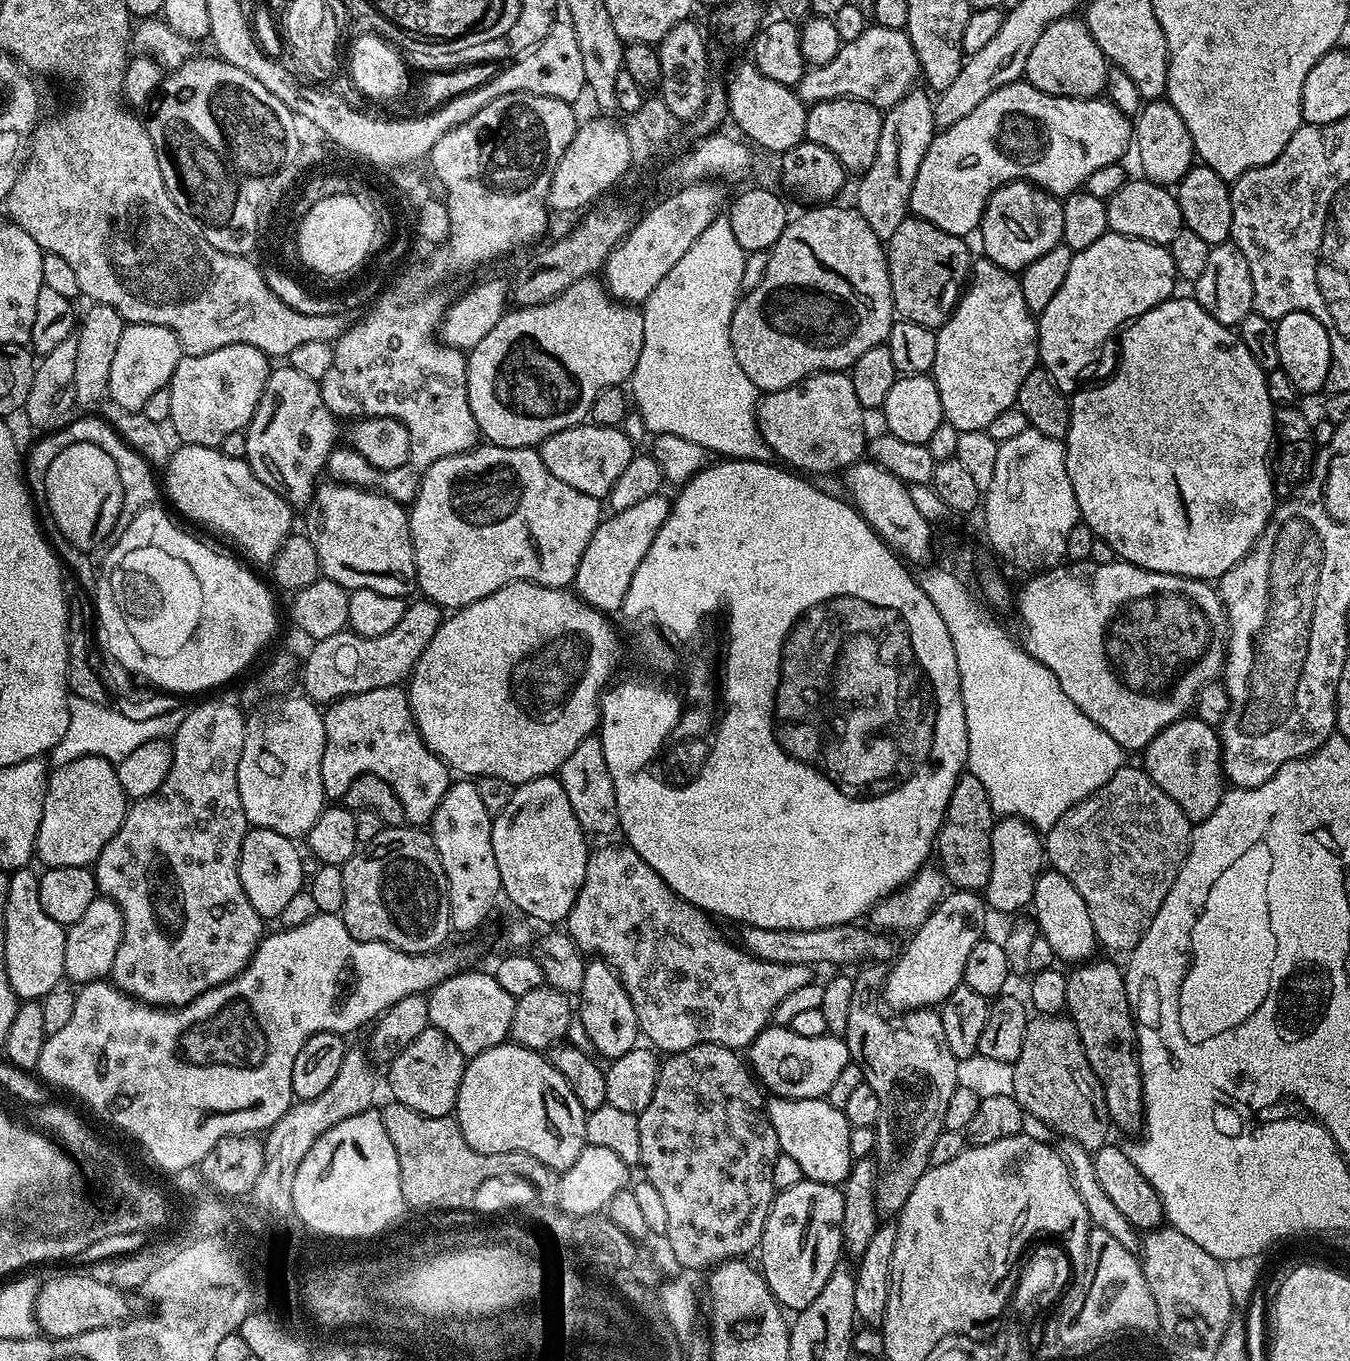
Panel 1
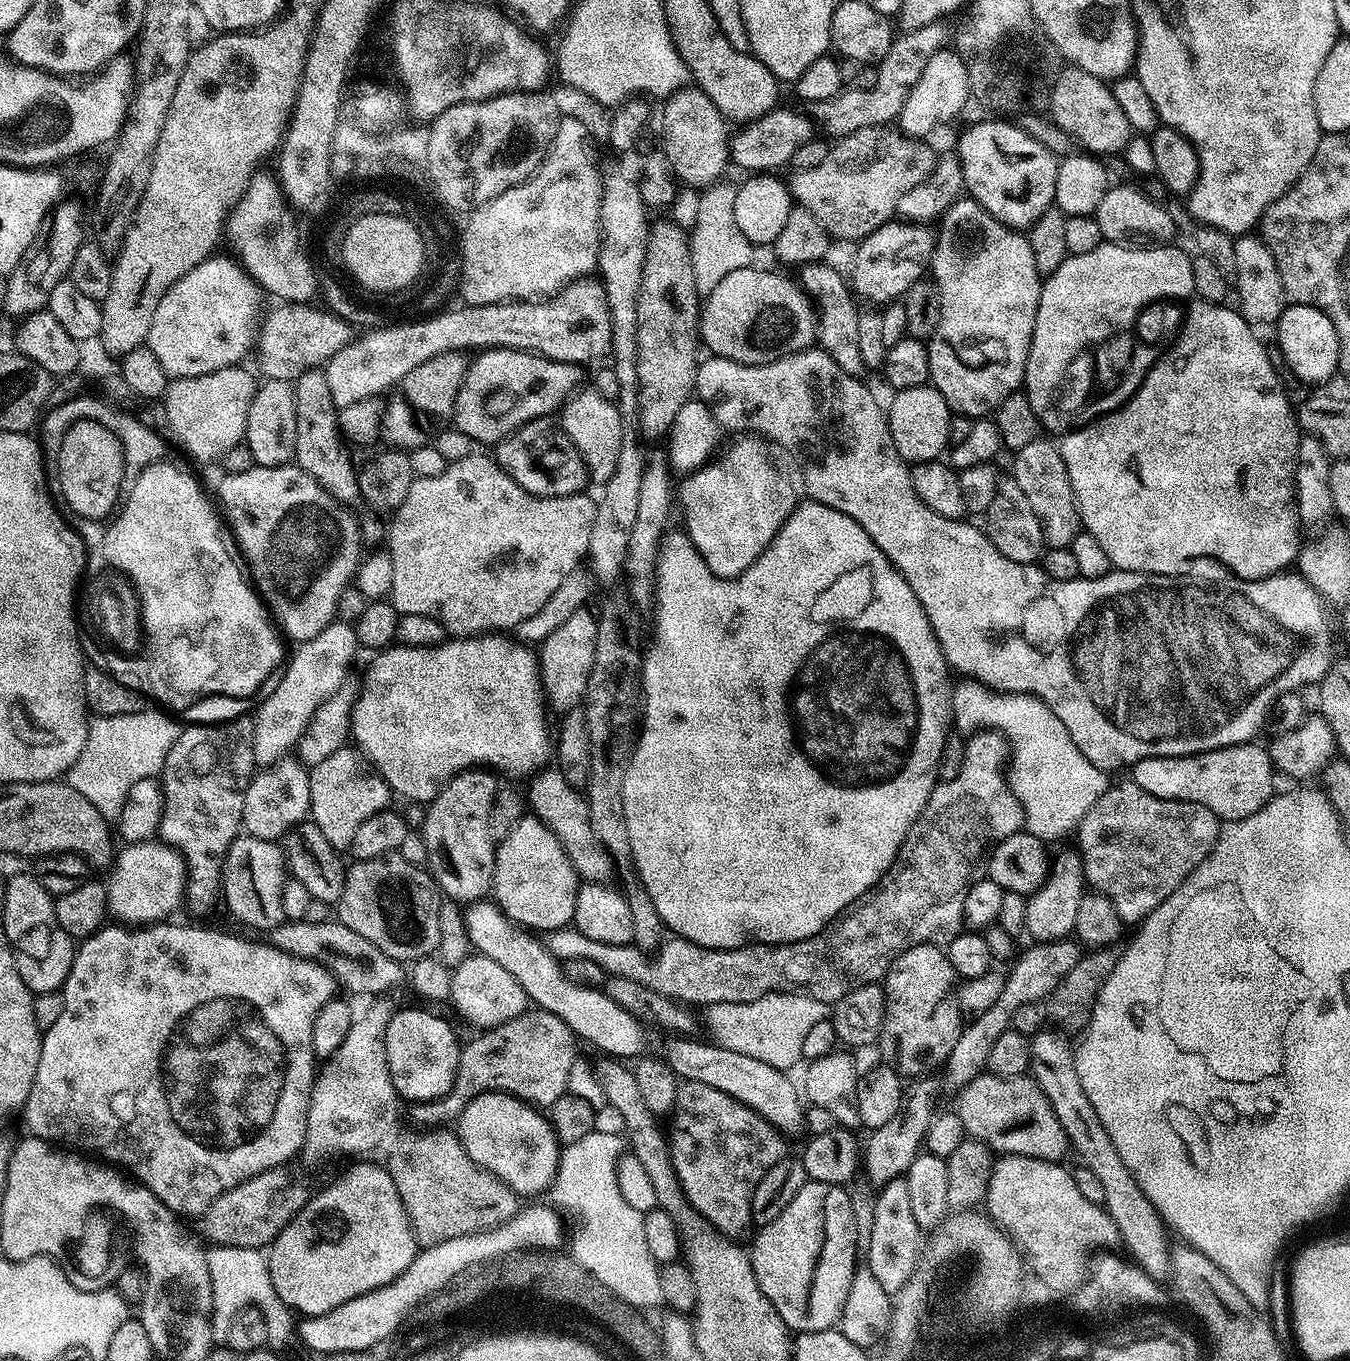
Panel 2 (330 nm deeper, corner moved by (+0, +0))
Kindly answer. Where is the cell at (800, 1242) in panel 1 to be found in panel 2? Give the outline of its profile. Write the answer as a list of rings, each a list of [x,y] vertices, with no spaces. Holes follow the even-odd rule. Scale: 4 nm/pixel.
[[[809,1180],[794,1194],[790,1206],[755,1234],[756,1241],[750,1247],[752,1269],[758,1278],[758,1286],[766,1298],[778,1310],[793,1333],[826,1332],[837,1327],[842,1306],[846,1306],[846,1294],[850,1294],[850,1282],[858,1267],[856,1254],[856,1227],[850,1210],[849,1189],[838,1184]]]

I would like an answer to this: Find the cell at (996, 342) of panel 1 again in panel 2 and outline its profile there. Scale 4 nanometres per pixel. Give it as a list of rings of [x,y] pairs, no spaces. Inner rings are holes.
[[[961,198],[952,203],[939,221],[940,232],[935,233],[936,249],[932,251],[932,263],[930,265],[931,279],[936,285],[940,295],[942,314],[938,322],[938,330],[927,341],[928,357],[930,358],[930,384],[937,388],[946,398],[948,407],[953,413],[963,414],[973,418],[984,418],[995,413],[996,407],[1012,392],[1017,391],[1024,383],[1024,371],[1026,370],[1026,358],[1030,354],[1030,342],[1034,334],[1034,322],[1038,314],[1038,302],[1040,301],[1040,285],[1042,277],[1038,266],[1034,266],[1034,250],[1030,250],[1030,242],[1023,231],[1015,228],[1007,228],[998,218],[990,213],[971,198]]]

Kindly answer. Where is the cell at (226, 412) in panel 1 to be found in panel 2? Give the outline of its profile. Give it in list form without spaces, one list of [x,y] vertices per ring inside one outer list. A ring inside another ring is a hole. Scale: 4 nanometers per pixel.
[[[244,366],[173,379],[162,397],[171,435],[180,439],[194,459],[219,461],[226,450],[244,440],[246,418],[257,387],[258,380]]]

